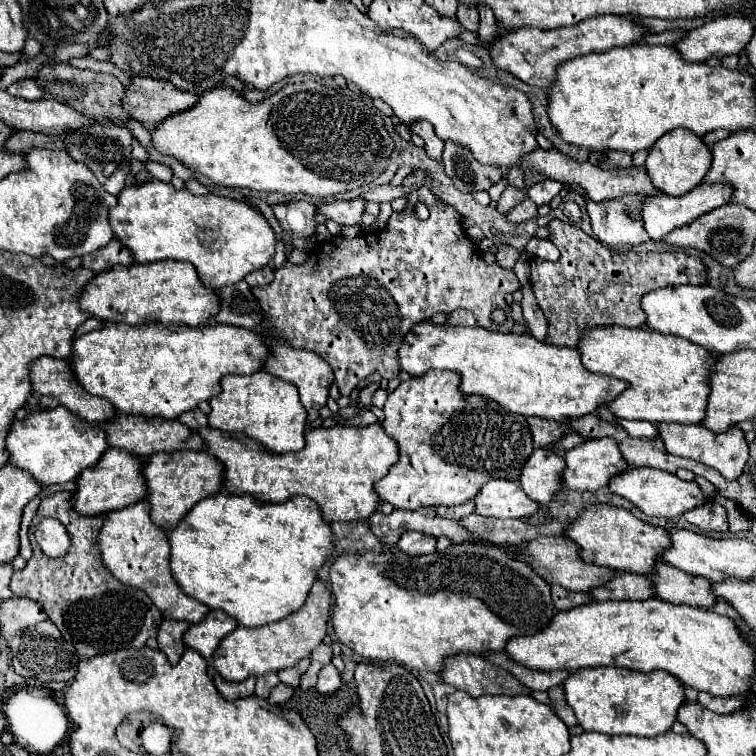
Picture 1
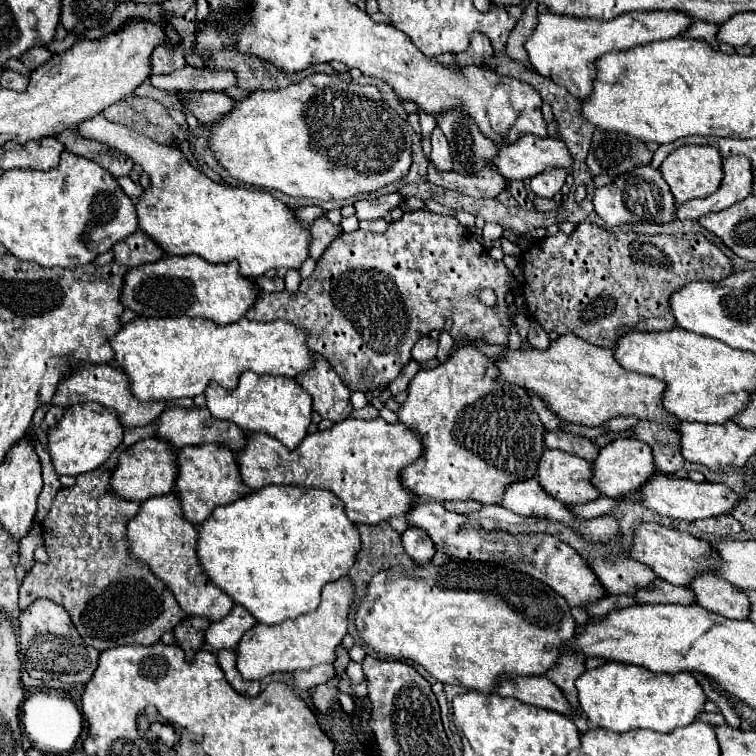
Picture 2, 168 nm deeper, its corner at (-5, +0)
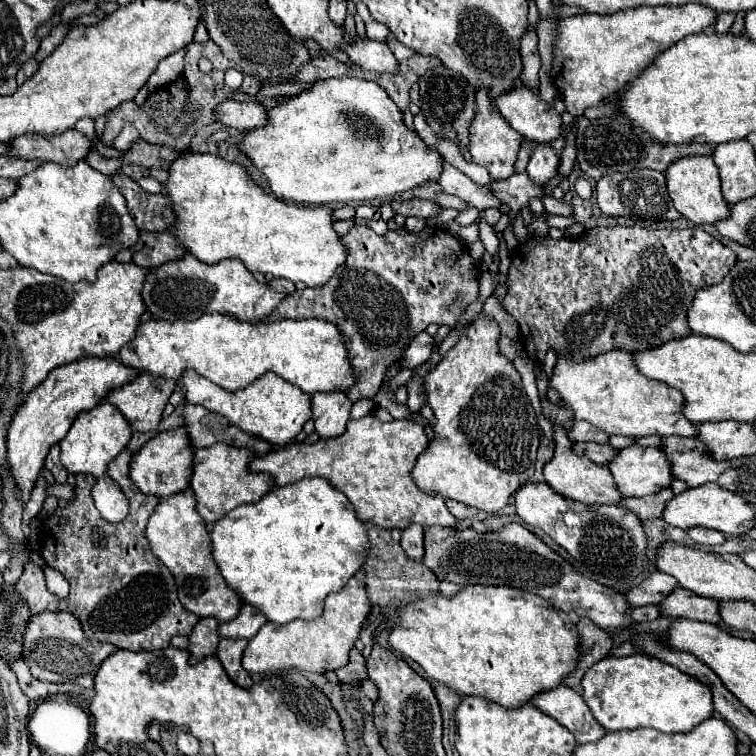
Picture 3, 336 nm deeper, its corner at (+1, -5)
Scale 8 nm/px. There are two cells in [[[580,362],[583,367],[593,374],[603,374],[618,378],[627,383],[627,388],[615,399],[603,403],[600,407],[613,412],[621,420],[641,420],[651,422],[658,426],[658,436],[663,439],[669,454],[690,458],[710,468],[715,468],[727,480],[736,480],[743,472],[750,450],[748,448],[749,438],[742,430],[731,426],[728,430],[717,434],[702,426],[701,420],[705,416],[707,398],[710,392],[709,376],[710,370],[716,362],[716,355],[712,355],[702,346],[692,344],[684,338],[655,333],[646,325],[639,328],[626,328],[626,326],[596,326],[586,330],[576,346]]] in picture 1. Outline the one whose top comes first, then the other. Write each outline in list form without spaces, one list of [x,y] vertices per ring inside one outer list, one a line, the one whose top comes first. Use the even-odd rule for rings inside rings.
[[[646,325],[639,328],[626,326],[596,326],[586,330],[576,346],[580,362],[583,367],[593,374],[603,374],[618,378],[627,383],[627,388],[615,399],[603,403],[600,407],[613,412],[621,420],[641,420],[658,423],[699,424],[705,416],[707,398],[710,392],[710,370],[716,362],[716,355],[712,355],[702,346],[692,344],[684,338],[655,333]]]
[[[658,423],[658,436],[663,439],[669,454],[690,458],[710,468],[715,468],[727,480],[736,480],[743,472],[750,450],[748,448],[749,438],[742,430],[731,426],[728,430],[717,434],[707,430],[707,427],[699,424]]]

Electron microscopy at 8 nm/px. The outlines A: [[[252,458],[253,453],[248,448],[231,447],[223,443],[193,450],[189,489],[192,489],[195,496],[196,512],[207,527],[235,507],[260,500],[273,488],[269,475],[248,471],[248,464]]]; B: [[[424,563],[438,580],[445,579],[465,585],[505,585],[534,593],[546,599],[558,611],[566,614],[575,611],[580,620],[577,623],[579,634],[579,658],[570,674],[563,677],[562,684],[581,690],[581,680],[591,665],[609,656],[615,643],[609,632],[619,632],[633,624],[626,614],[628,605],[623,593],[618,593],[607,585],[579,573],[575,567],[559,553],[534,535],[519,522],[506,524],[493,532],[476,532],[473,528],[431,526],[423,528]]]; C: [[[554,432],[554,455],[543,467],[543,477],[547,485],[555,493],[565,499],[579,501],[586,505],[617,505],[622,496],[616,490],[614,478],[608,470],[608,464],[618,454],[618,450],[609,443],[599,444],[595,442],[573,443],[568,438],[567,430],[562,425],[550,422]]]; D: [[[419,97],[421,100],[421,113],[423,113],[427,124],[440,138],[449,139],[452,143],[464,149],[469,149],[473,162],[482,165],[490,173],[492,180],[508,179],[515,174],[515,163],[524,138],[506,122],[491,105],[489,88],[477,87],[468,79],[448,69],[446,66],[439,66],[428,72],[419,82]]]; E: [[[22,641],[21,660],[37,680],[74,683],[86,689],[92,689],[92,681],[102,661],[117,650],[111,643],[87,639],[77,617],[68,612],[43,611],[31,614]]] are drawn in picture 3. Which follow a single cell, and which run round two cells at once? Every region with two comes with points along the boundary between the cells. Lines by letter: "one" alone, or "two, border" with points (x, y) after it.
A: one
B: two, border (580, 618), (588, 618), (608, 632)
C: two, border (573, 443), (571, 450), (575, 454), (585, 455), (593, 462), (606, 466)
D: two, border (479, 88), (475, 92), (474, 97), (476, 111), (469, 125), (469, 148)
E: one

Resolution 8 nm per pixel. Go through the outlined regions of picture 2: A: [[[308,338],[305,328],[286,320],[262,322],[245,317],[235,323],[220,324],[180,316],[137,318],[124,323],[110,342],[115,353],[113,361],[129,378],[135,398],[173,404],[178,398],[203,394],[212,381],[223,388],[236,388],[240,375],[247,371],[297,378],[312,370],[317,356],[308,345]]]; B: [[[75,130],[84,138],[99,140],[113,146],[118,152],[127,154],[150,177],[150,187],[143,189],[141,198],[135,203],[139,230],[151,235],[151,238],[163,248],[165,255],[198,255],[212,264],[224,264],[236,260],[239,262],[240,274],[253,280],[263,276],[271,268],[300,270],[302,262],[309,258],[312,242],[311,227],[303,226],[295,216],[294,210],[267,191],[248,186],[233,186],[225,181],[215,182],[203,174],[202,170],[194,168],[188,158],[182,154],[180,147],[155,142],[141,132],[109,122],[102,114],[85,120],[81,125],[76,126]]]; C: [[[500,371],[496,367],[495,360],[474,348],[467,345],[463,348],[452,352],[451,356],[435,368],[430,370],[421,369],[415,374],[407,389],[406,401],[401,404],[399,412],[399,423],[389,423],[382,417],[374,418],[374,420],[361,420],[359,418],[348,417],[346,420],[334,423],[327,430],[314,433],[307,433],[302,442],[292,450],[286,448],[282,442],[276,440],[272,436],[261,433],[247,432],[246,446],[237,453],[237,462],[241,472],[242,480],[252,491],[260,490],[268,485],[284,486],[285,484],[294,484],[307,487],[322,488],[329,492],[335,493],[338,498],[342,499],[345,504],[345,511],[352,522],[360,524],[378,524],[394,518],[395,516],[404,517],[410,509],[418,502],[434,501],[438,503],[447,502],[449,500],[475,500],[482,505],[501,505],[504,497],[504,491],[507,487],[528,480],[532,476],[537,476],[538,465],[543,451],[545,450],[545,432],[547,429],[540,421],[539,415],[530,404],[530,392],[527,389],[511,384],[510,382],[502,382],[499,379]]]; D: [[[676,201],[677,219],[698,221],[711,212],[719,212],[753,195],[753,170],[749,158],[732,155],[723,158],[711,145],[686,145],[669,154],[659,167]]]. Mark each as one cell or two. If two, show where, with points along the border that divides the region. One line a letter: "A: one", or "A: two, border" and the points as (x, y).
A: one
B: one
C: two, border (399, 423), (406, 424), (424, 440), (422, 454), (400, 472), (401, 483), (420, 501)
D: two, border (723, 158), (723, 176), (717, 190), (705, 197), (691, 199), (677, 205)

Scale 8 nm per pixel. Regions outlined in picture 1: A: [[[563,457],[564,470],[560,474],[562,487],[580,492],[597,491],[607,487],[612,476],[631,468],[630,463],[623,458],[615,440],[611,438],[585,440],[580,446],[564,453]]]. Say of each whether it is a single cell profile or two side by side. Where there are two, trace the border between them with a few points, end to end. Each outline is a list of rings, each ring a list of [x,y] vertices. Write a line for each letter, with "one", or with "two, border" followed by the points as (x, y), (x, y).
A: one

